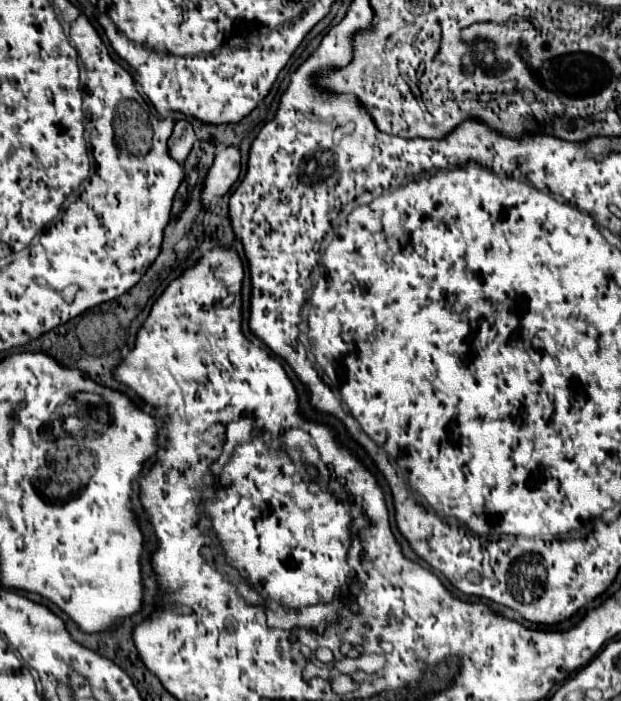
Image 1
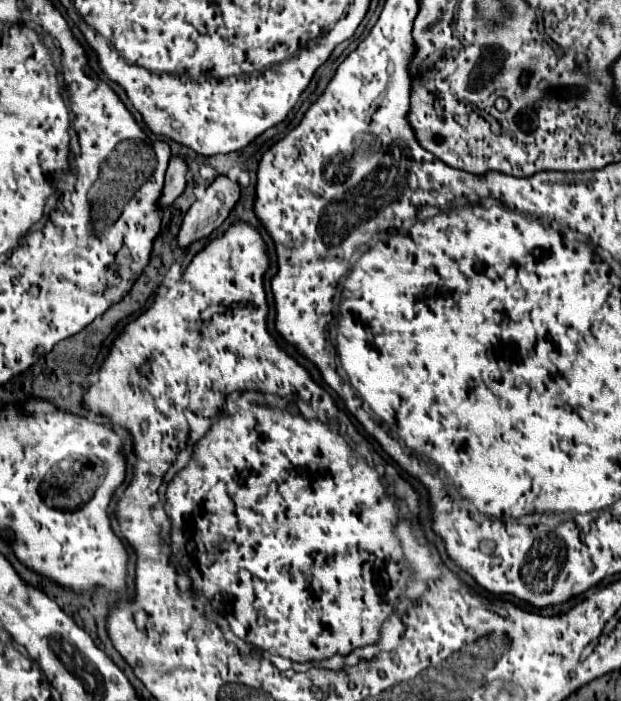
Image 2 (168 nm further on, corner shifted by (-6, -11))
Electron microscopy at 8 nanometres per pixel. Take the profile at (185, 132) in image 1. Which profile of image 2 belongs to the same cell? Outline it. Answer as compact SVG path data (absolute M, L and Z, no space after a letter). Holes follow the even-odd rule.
M172 157L168 171L166 171L166 183L164 183L164 189L162 189L162 195L160 195L160 203L158 203L162 209L170 207L176 201L176 197L184 191L186 173L188 173L186 163L180 157Z

